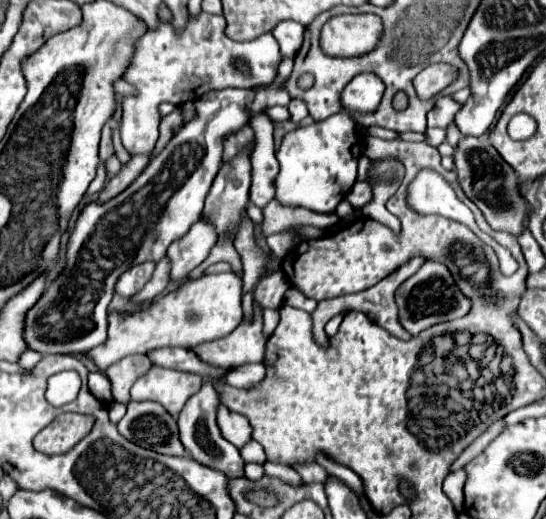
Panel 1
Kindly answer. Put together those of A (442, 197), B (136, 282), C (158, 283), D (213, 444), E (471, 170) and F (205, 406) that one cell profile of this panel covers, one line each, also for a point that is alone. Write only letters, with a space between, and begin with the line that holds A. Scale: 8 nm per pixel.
A
B
C
D F
E

